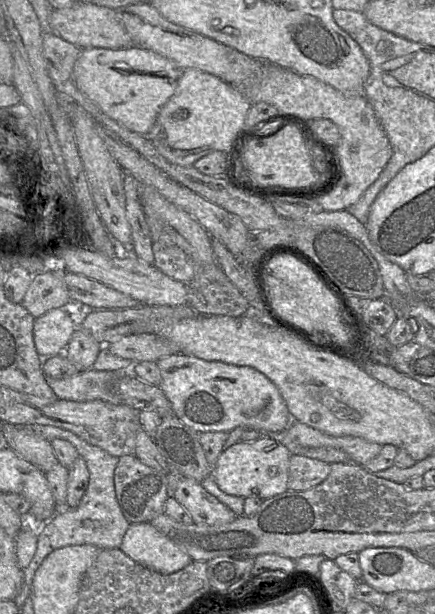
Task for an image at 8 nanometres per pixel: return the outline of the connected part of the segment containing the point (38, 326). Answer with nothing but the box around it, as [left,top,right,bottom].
[33,309,77,356]

